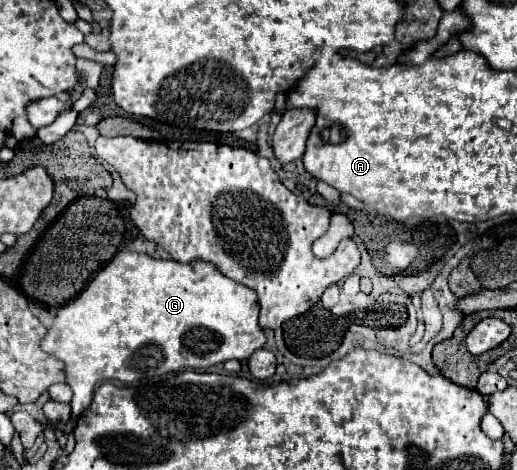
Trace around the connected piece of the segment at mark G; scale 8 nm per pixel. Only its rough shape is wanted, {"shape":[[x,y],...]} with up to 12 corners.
{"shape":[[122,249],[40,347],[98,381],[246,361],[256,293]]}

